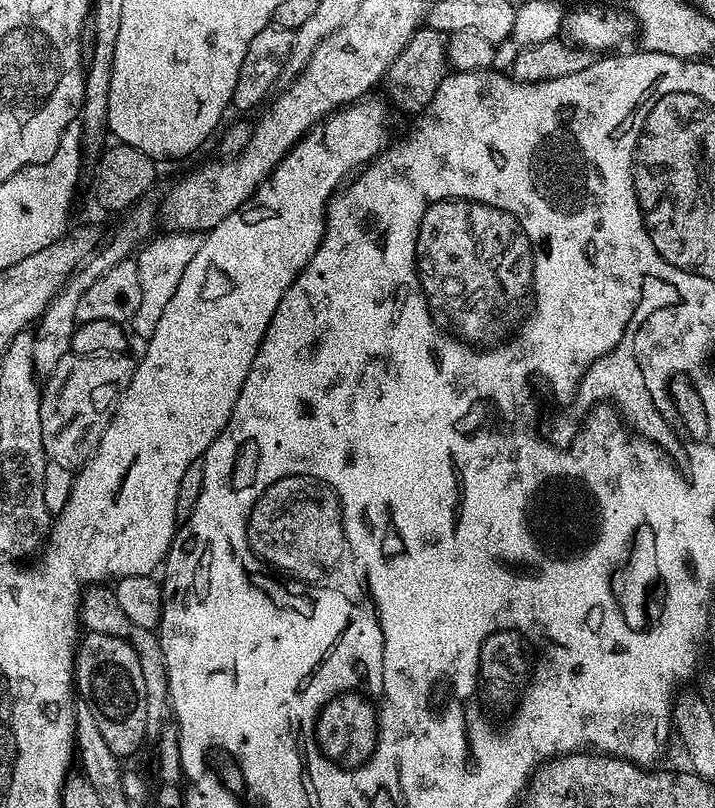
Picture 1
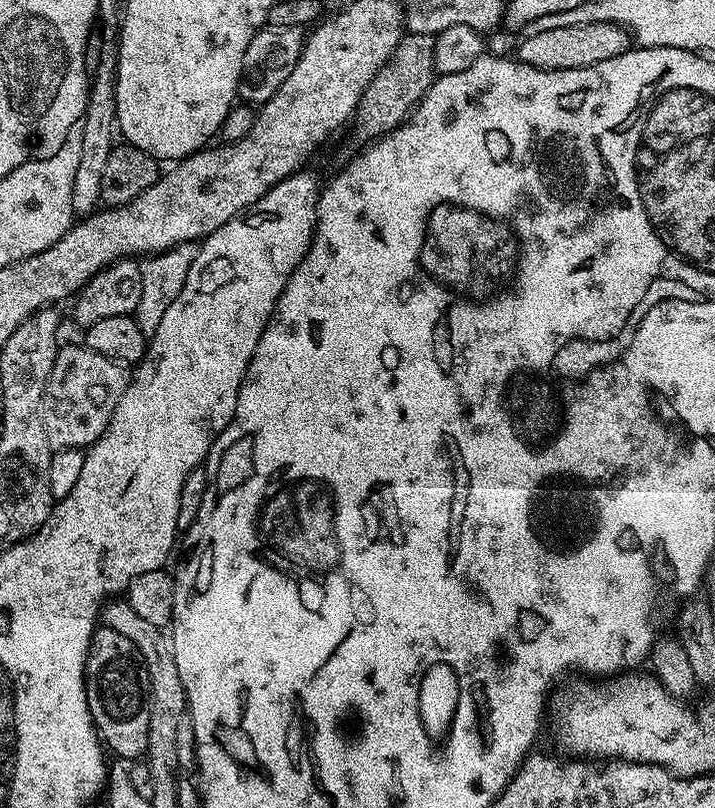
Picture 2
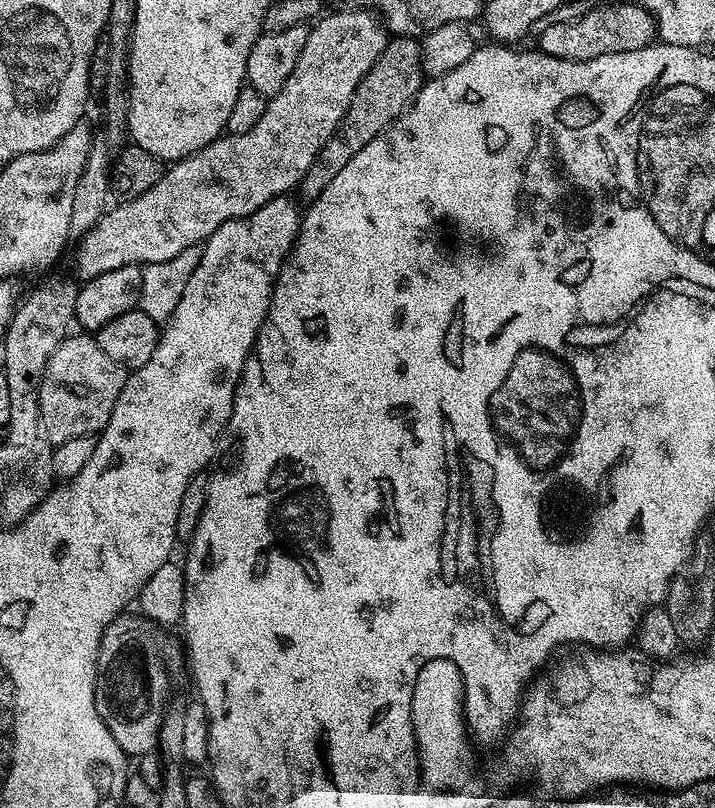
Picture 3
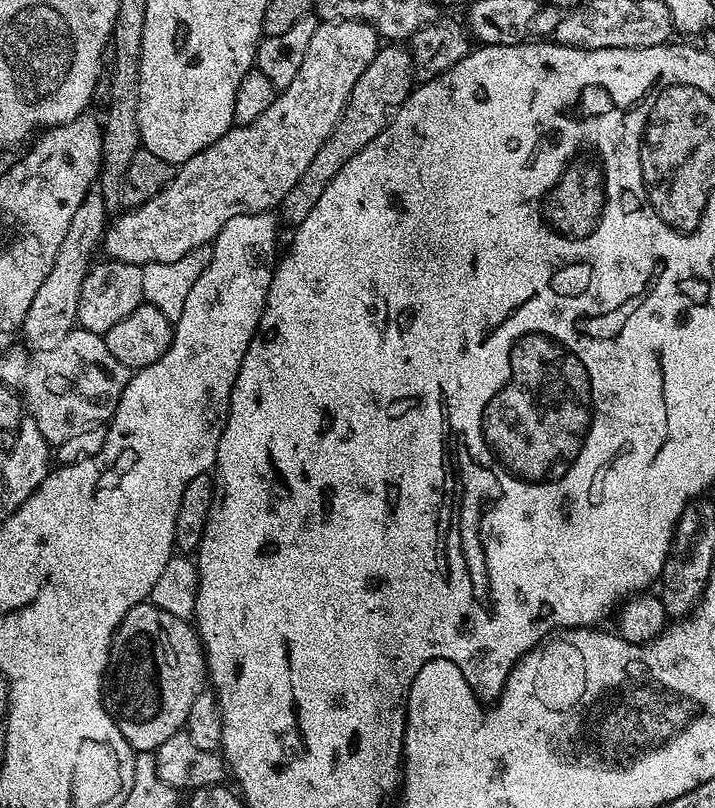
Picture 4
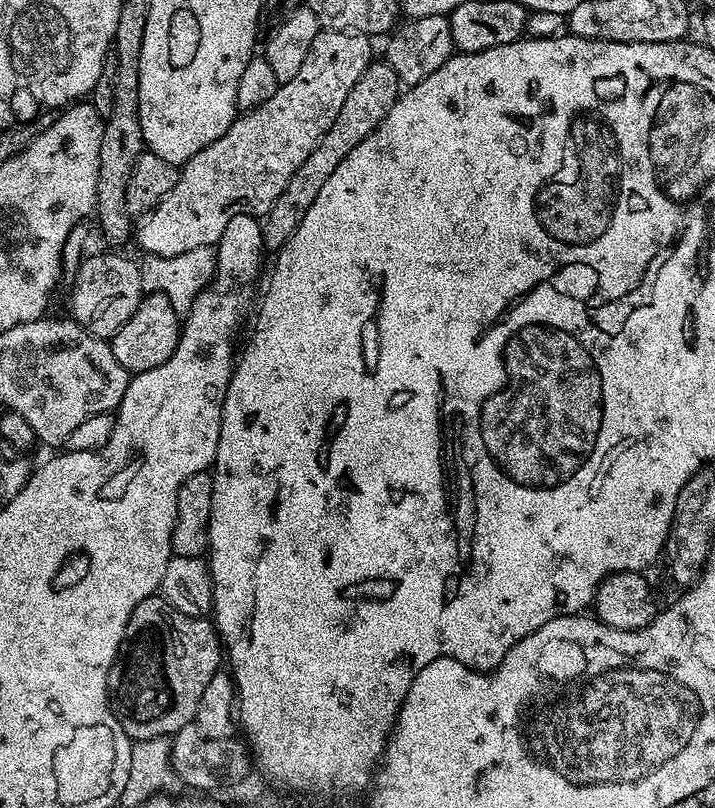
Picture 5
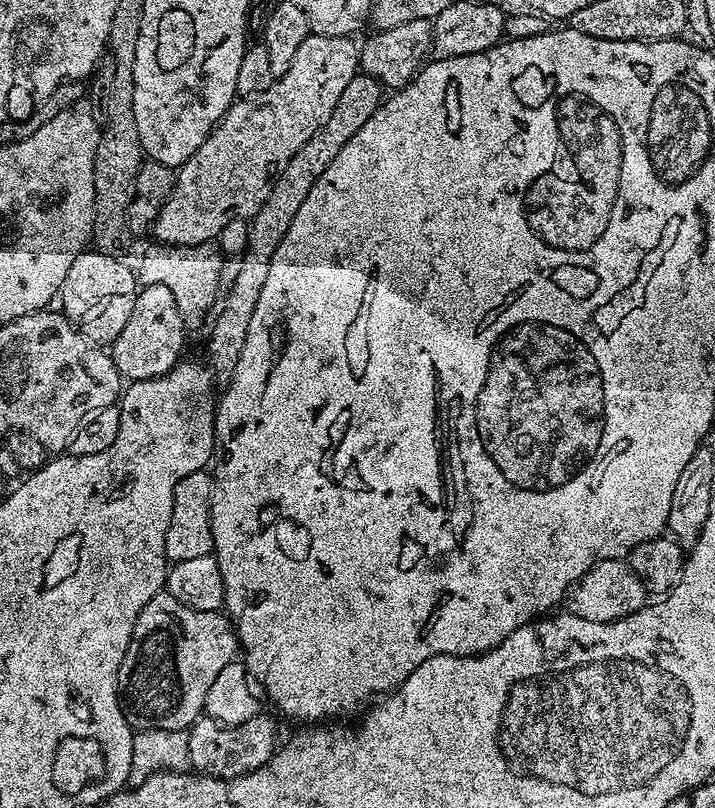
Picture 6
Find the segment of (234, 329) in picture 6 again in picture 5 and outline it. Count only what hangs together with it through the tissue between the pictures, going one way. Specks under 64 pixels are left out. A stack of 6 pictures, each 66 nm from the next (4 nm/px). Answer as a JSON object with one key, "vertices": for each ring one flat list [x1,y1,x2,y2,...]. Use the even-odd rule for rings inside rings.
{"vertices":[[373,62,368,65,368,69,364,71,362,78,358,78,358,82,354,82,354,92,346,94,346,102,342,102,342,110,338,110,338,121,340,122,360,119,352,124,352,136,340,136,341,125,339,123,332,124,330,130,326,130,326,134,322,134,318,146,314,146,310,158,306,158,306,162,302,162,302,166,298,166,298,170,294,170,290,182,286,182,282,194,278,194,272,209,265,212,262,217,265,249,279,250,291,238,294,230,298,230,298,222,302,222,302,218,306,214,306,210,313,204,314,198,318,198,326,178,330,178,330,174,334,174,334,170,338,170,338,162,342,162,342,158,346,154,350,154,350,150,354,150,354,146,358,146,358,142,367,138,380,125,386,114,390,114,390,110,399,98,401,91,402,85,398,74,394,74,394,70,389,64],[363,88,365,98,372,100,374,107,380,108,376,113,367,112,366,109,360,108,359,95,357,94,362,93],[332,148,336,151,333,156]]}

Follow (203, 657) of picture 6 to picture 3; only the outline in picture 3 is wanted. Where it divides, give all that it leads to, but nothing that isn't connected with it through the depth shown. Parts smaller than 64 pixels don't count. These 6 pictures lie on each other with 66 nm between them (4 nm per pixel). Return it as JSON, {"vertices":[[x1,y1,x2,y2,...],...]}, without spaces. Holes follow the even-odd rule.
{"vertices":[[121,615,112,623,104,626,102,638,96,646,96,685,94,686,94,702,96,712,102,718,104,728,110,730,112,742,120,747,121,752,129,758,139,758,148,753,155,753,160,743,160,727,168,704,168,656,172,660,181,659,179,647,164,641,159,627,143,615]]}

